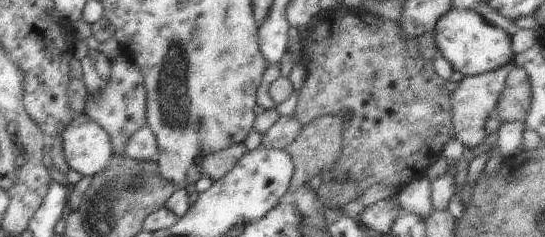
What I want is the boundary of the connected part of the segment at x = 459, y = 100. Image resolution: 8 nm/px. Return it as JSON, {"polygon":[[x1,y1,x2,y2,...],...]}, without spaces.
{"polygon":[[511,60,492,72,478,76,456,78,452,82,450,102,453,108,454,130,456,131,456,137,463,142,464,147,473,150,485,141,485,136,488,135,485,129,486,123,497,107,509,70,513,69,515,65,515,61]]}

